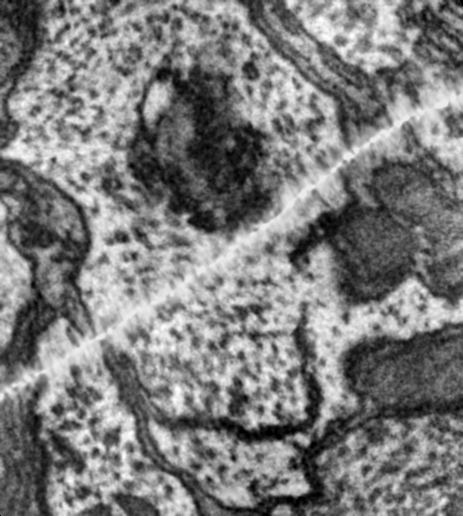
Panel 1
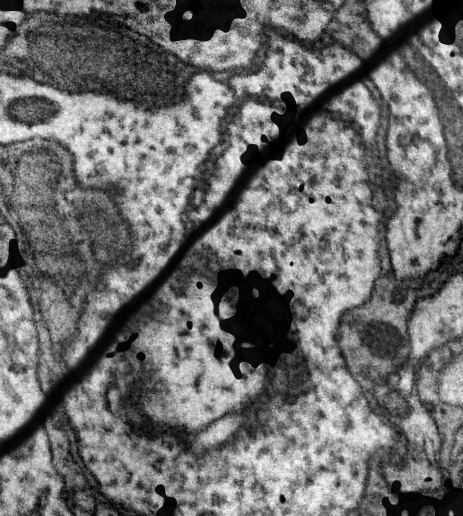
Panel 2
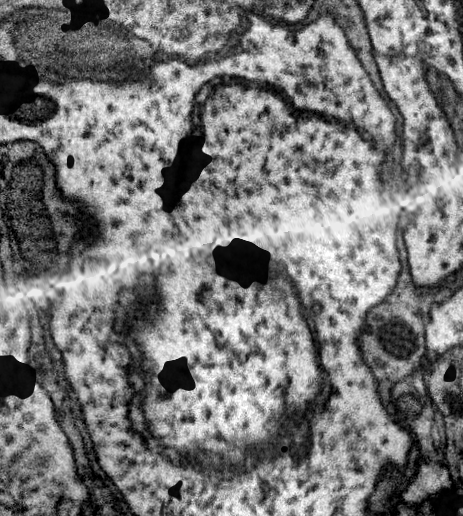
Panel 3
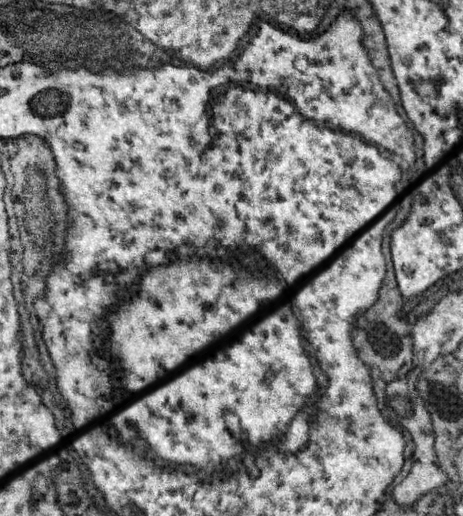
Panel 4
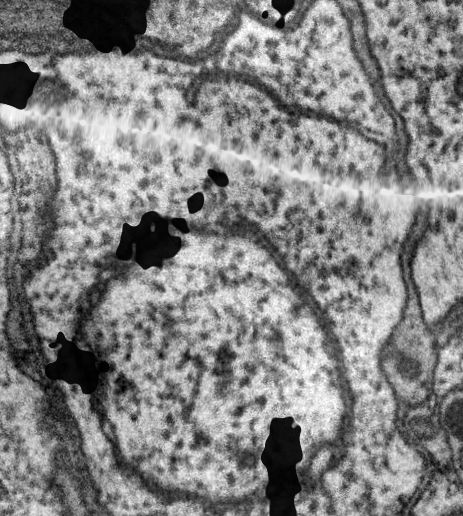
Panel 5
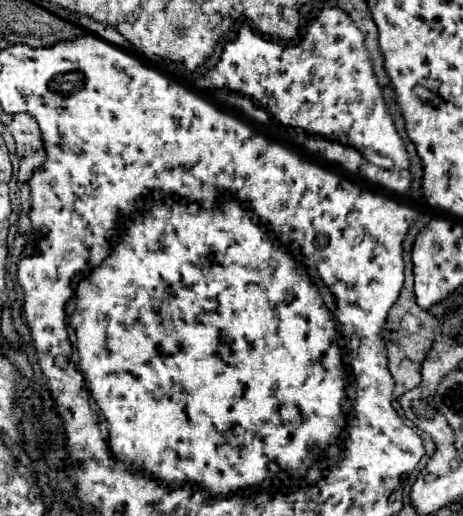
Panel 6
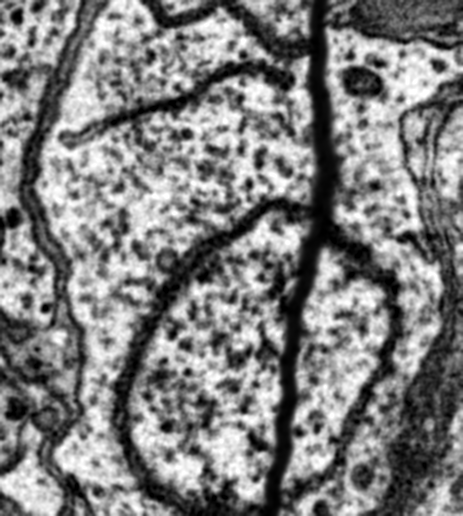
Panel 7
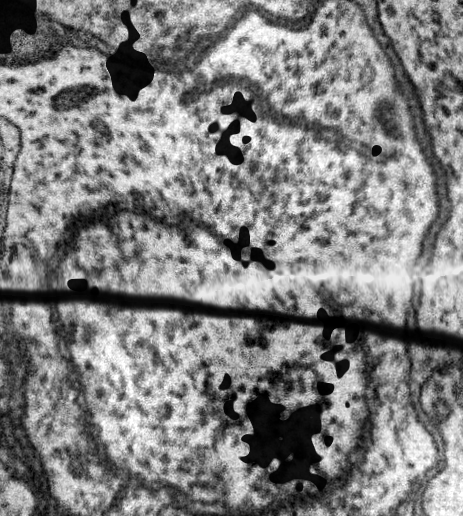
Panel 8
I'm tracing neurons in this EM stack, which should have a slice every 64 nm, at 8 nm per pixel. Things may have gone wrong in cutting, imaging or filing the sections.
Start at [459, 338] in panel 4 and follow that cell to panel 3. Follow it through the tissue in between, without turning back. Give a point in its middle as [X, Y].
[454, 323]

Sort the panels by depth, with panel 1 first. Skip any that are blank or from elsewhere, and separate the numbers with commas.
1, 2, 3, 4, 5, 6, 7, 8

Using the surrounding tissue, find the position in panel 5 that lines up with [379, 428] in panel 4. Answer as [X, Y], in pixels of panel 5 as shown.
[397, 447]

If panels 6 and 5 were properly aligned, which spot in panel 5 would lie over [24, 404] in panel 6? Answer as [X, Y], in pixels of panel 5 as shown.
[29, 407]

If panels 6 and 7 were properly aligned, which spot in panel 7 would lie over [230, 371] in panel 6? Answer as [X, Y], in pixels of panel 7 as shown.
[259, 383]

